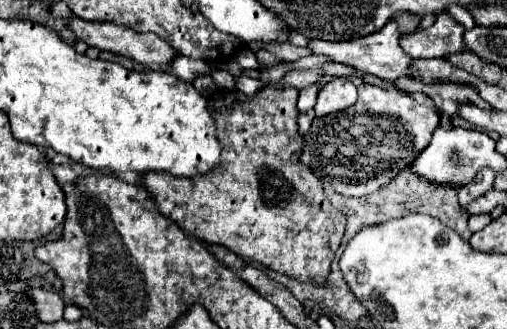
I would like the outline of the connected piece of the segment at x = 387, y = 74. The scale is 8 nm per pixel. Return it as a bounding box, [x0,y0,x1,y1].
[309,20,413,82]

